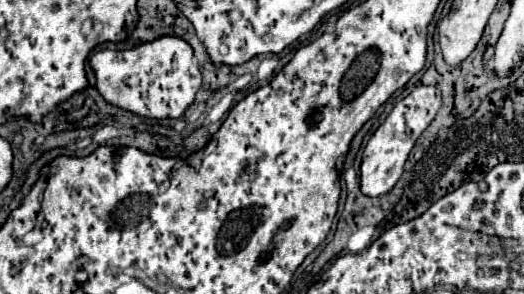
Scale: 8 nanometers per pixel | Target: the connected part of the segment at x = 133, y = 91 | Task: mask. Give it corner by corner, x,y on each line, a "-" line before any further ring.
163,35
163,39
153,39
151,43
141,43
127,51
113,53
101,49
91,55
89,65
95,71
97,91
103,99
141,117
179,119
201,87
201,71
193,63
191,45
173,35

